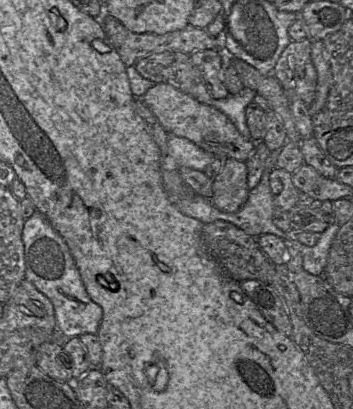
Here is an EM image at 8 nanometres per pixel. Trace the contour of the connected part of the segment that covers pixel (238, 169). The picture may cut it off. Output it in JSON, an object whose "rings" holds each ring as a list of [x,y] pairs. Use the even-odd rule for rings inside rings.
{"rings":[[[226,159],[222,171],[213,179],[212,204],[222,212],[235,213],[248,199],[248,171],[246,163]]]}

